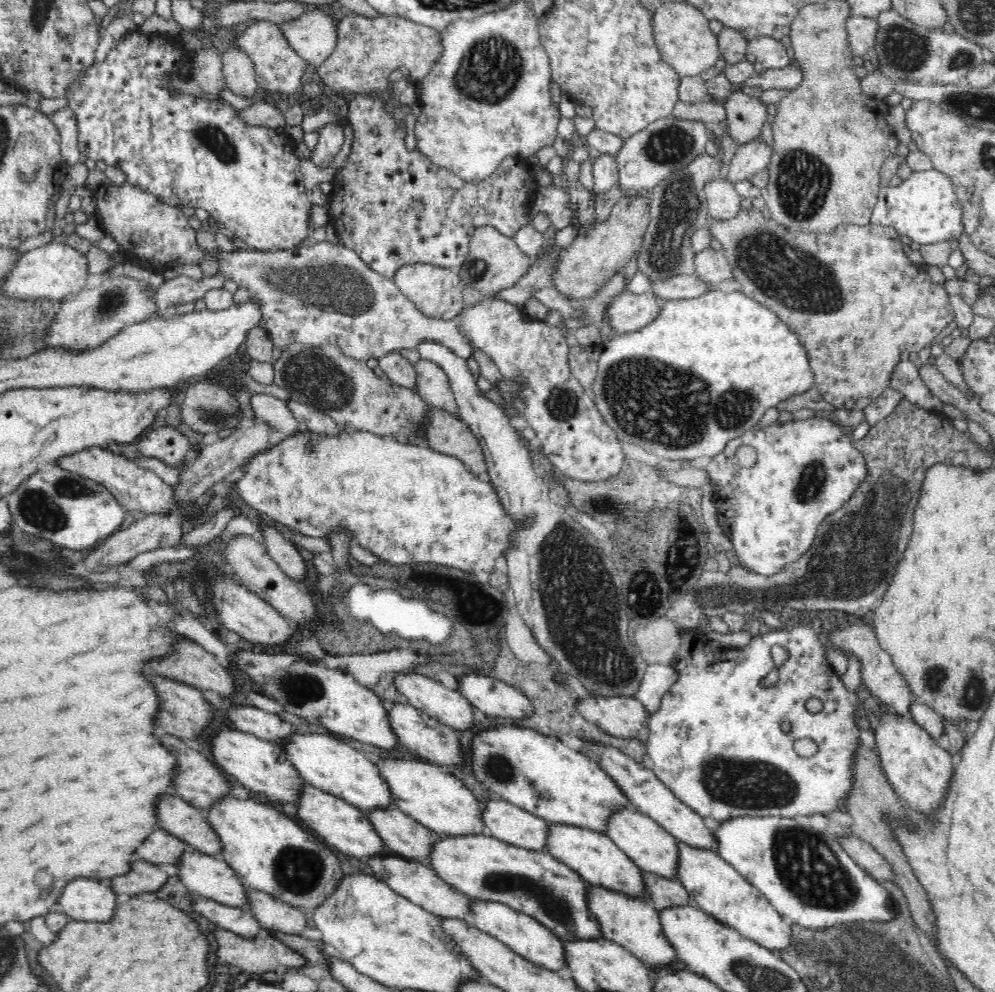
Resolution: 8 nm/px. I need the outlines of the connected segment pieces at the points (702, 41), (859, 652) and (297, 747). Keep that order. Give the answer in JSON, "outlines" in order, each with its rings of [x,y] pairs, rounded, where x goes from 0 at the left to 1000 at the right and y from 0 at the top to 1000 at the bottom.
{"outlines":[[[[669,2],[655,14],[654,34],[658,47],[662,50],[667,64],[685,78],[712,77],[720,71],[725,58],[722,37],[712,25],[713,20],[697,5],[685,2]]],[[[856,629],[856,631],[850,631],[846,635],[840,635],[836,641],[836,651],[844,653],[849,657],[856,657],[864,663],[866,667],[866,681],[868,683],[868,690],[872,692],[872,696],[882,702],[885,708],[892,710],[895,714],[898,714],[903,720],[915,719],[915,710],[917,710],[917,697],[913,693],[913,689],[907,683],[907,679],[903,677],[903,674],[896,669],[893,659],[884,651],[879,637],[876,637],[876,631],[870,631],[870,629]]],[[[293,739],[279,754],[285,758],[308,789],[339,802],[356,814],[374,819],[377,815],[396,814],[391,790],[384,784],[378,770],[365,759],[333,740]]]]}

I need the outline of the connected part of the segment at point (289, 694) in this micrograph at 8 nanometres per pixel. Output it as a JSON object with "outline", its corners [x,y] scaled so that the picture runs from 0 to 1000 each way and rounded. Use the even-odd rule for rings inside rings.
{"outline":[[[241,655],[233,661],[234,671],[265,696],[267,702],[283,710],[285,716],[308,724],[314,730],[324,730],[332,738],[354,746],[394,756],[401,752],[391,729],[390,711],[374,695],[360,688],[349,676],[329,673],[320,666],[308,666],[299,659],[283,657],[255,657]]]}

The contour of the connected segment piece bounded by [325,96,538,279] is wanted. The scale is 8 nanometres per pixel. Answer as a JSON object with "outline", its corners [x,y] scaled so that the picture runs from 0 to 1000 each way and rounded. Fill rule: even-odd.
{"outline":[[[357,97],[345,105],[347,123],[355,132],[354,148],[348,166],[338,173],[336,196],[332,197],[327,212],[340,240],[346,248],[358,253],[368,268],[391,281],[395,281],[398,272],[408,266],[428,265],[460,271],[470,258],[477,231],[492,227],[516,240],[527,226],[534,224],[533,200],[538,198],[541,186],[529,159],[512,157],[489,181],[465,183],[454,172],[436,165],[418,148],[415,151],[408,149],[406,121],[400,123],[396,115],[387,113],[388,105],[390,102],[383,97]],[[377,129],[381,131],[379,137],[374,134]]]}

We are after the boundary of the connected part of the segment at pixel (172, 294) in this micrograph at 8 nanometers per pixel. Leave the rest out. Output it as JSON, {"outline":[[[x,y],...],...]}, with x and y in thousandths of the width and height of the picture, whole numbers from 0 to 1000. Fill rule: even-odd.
{"outline":[[[220,272],[215,278],[205,278],[195,281],[186,277],[180,277],[174,281],[166,282],[164,286],[155,293],[155,302],[161,315],[171,308],[181,308],[187,304],[203,302],[205,296],[211,291],[225,289],[226,278]]]}

